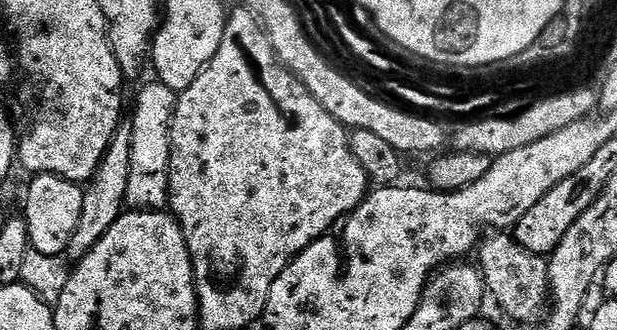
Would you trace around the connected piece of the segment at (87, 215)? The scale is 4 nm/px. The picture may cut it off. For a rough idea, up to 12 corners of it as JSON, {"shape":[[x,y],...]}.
{"shape":[[122,123],[96,175],[65,256],[77,263],[126,204],[132,125]]}

